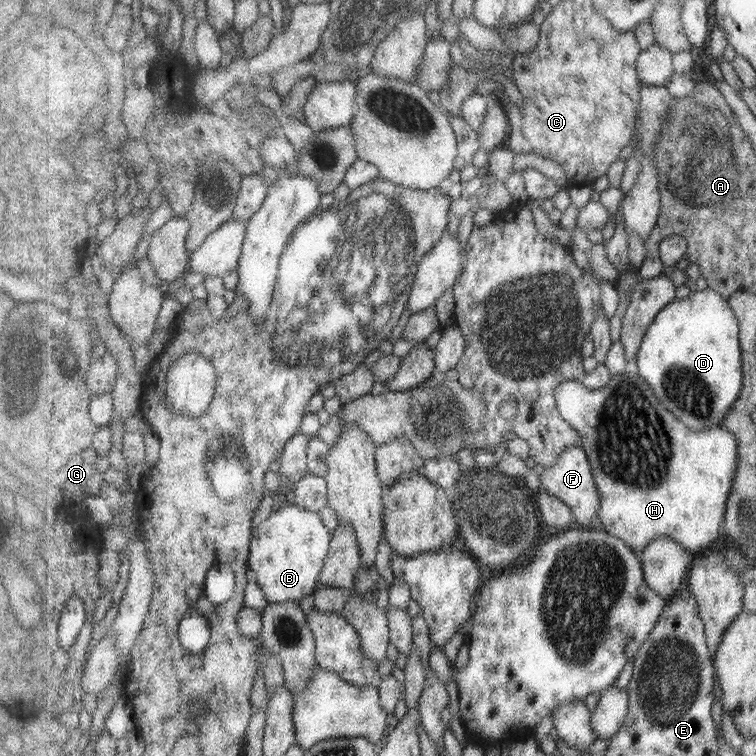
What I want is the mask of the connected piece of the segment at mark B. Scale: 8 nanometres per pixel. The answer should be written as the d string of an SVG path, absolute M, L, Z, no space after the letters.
M290 506L272 515L252 530L248 565L271 603L303 600L313 595L324 570L332 542L331 530L317 511Z

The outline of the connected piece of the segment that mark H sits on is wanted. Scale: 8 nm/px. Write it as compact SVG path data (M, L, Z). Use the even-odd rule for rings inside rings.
M634 370L615 375L612 382L602 390L590 390L588 387L576 381L562 383L556 390L556 400L561 417L572 424L581 434L581 441L583 441L581 446L585 447L585 451L587 451L589 461L591 461L591 466L593 467L595 481L597 481L598 487L600 488L602 504L599 518L607 532L621 538L621 540L625 541L630 547L633 547L633 550L640 553L661 536L677 539L677 542L681 543L681 545L690 552L707 548L709 544L713 544L713 542L721 536L721 528L724 527L728 499L732 494L733 478L735 478L737 464L739 464L739 452L737 452L739 442L737 442L736 435L733 434L733 432L719 425L715 425L713 429L706 429L701 432L689 430L689 426L685 426L675 414L671 414L671 412L665 408L665 404L655 396L655 392L651 390L651 386Z

